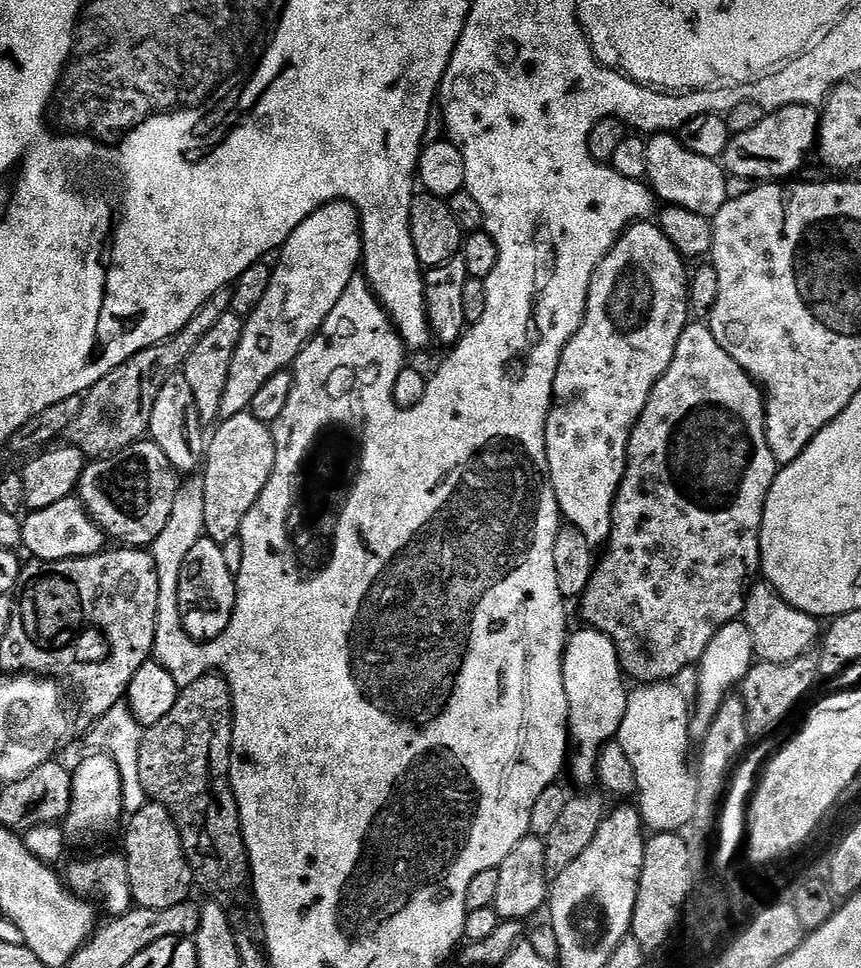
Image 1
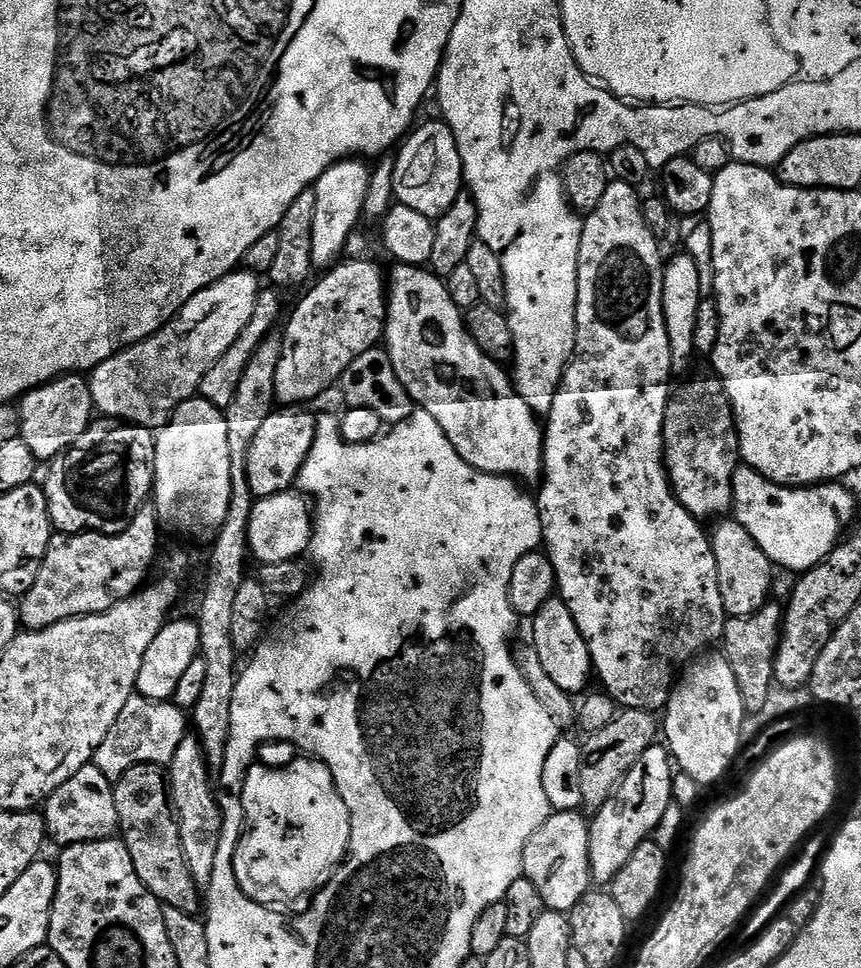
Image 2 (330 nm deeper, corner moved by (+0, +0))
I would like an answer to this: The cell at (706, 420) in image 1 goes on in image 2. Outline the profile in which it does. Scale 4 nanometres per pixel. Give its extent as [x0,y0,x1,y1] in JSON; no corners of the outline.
[664,374,740,522]

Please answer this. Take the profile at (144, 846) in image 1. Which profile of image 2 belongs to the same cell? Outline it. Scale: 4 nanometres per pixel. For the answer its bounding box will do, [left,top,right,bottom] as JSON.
[114,764,202,916]

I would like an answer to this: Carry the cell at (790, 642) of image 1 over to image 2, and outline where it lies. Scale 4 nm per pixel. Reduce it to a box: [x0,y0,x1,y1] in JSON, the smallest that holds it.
[710,518,774,617]

